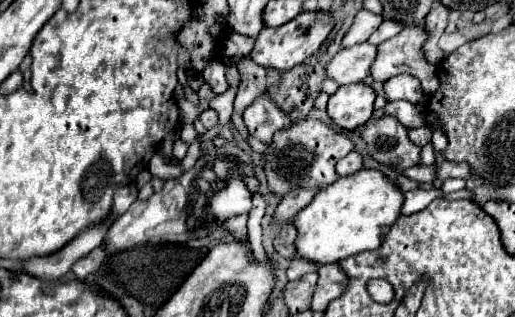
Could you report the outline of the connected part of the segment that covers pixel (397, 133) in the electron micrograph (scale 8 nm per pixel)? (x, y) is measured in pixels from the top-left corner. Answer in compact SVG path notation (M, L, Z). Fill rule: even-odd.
M394 116L372 118L366 124L362 138L368 142L370 154L382 164L398 164L404 170L420 164L422 148L408 140L406 128Z

